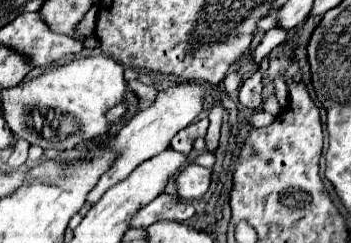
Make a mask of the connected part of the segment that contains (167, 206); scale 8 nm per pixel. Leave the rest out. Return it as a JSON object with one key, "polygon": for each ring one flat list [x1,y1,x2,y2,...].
{"polygon":[[161,193,155,201,145,205,137,213,137,217,133,219,133,225,147,227,147,225,153,225,155,221,163,221,163,219,169,219,169,221,187,221,193,213,195,213,193,205,181,203,179,195]]}

